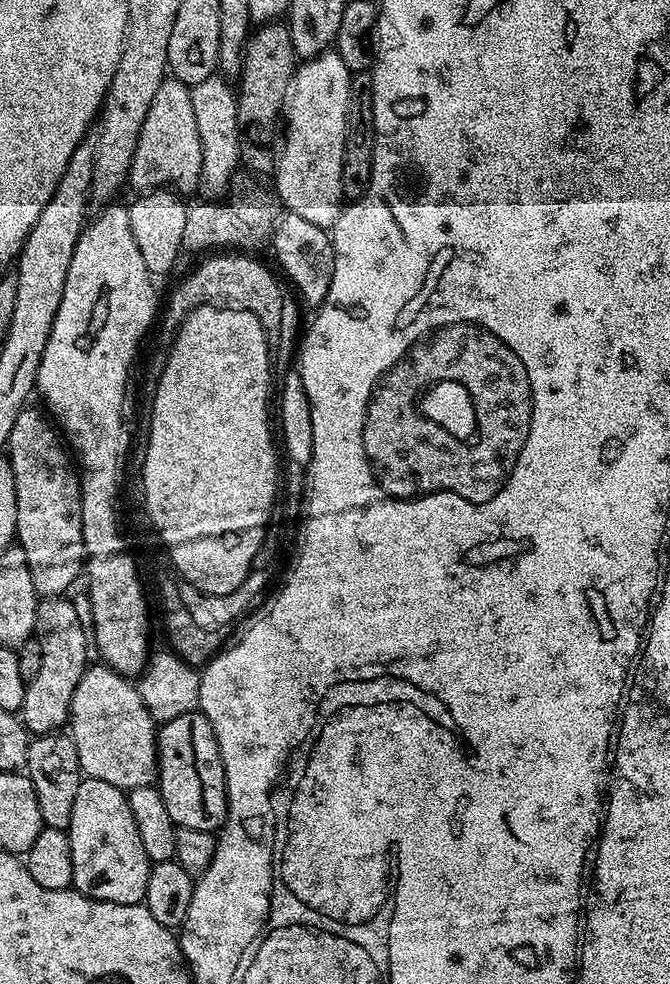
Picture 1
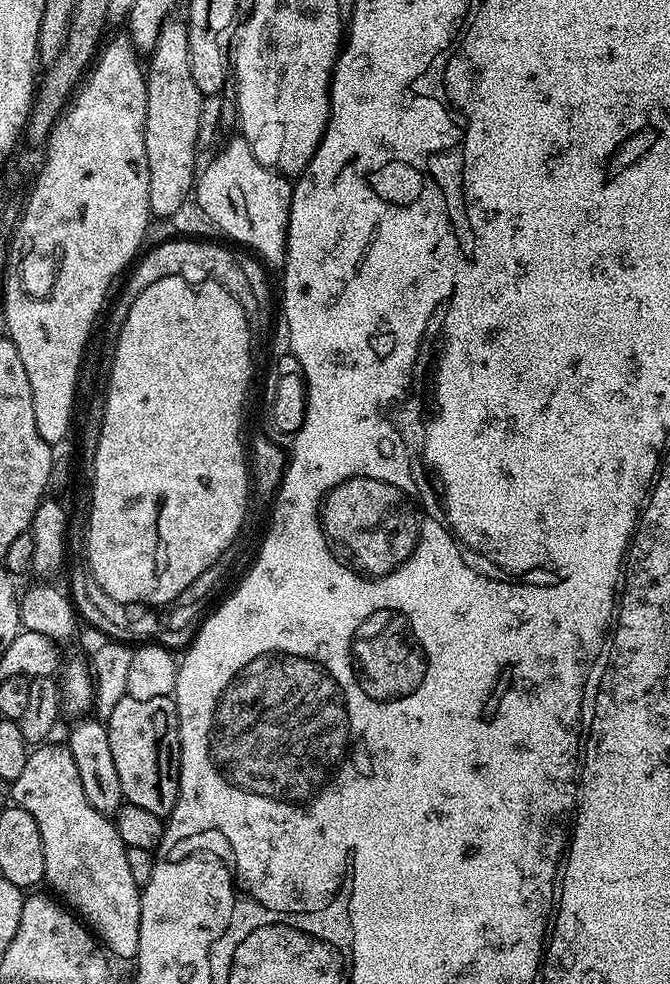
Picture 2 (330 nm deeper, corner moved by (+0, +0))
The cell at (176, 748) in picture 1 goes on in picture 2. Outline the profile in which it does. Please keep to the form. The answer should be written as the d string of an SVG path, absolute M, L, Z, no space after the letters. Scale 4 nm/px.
M125 694L106 719L110 754L122 781L125 801L166 818L178 802L180 789L180 719L171 695L138 701Z

